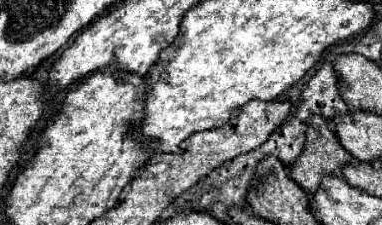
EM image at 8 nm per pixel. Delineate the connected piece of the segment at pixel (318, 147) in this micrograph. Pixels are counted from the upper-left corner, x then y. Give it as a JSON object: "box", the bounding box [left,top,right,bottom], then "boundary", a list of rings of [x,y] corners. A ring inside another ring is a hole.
{"box":[291,115,351,195],"boundary":[[[311,115],[307,119],[305,145],[299,161],[291,163],[291,177],[313,195],[319,189],[321,177],[329,173],[339,173],[341,167],[351,161],[351,155],[335,139],[335,131],[321,115]]]}

